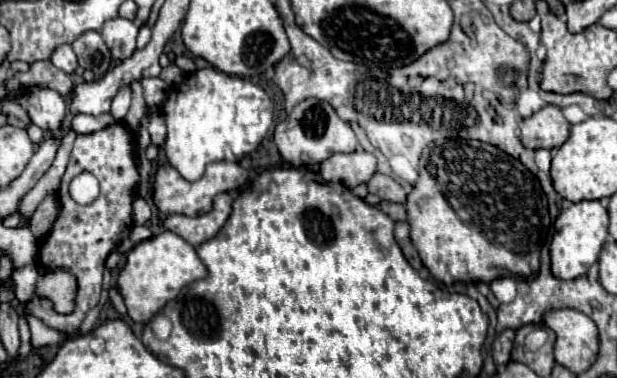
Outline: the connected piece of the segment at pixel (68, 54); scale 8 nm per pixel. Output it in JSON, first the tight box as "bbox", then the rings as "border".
{"bbox":[50,44,78,74],"border":[[[62,44],[62,46],[58,46],[58,48],[54,50],[54,54],[50,56],[50,60],[52,60],[52,64],[54,64],[56,68],[64,70],[66,74],[72,74],[72,72],[76,70],[76,66],[78,66],[78,62],[76,62],[76,54],[74,54],[74,50],[72,50],[70,44]]]}

